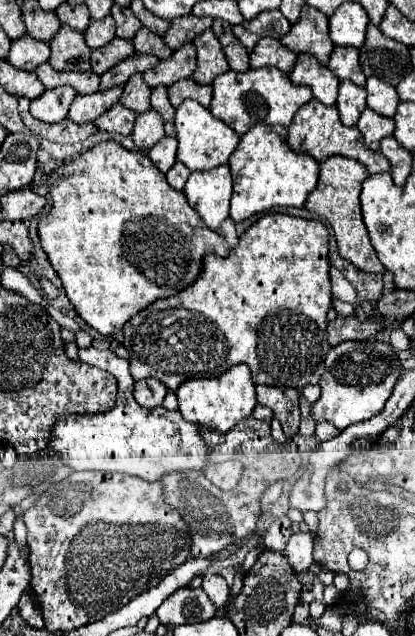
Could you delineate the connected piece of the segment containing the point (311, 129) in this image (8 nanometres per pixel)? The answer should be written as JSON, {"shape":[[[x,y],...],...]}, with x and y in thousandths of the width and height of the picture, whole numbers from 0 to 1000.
{"shape":[[[752,154],[733,170],[723,170],[704,189],[704,195],[694,198],[694,230],[708,239],[733,239],[747,242],[761,255],[781,255],[795,245],[834,245],[848,252],[863,252],[867,258],[877,258],[887,264],[892,274],[911,274],[911,270],[935,270],[940,267],[940,255],[930,245],[920,245],[916,239],[887,236],[877,226],[877,217],[867,211],[867,204],[858,204],[858,198],[839,201],[829,195],[819,195],[814,186],[814,173],[805,167],[781,167],[776,160],[766,160],[761,154]]]}

